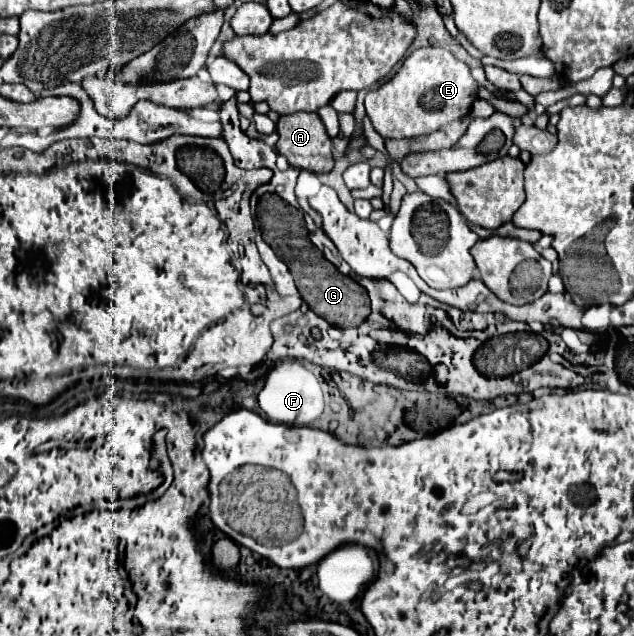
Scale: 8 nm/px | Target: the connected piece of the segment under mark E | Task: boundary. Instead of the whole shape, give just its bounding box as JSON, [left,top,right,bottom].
[365,47,477,139]

